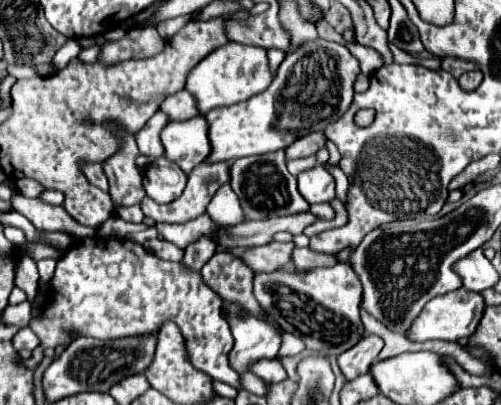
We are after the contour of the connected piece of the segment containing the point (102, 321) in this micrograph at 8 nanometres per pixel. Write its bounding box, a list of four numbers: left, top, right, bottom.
[22,237,240,389]

